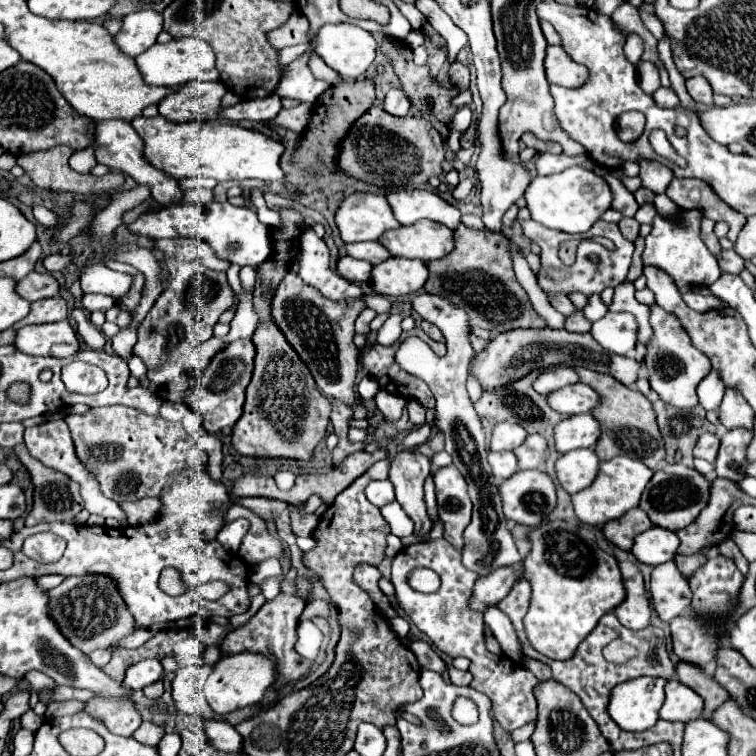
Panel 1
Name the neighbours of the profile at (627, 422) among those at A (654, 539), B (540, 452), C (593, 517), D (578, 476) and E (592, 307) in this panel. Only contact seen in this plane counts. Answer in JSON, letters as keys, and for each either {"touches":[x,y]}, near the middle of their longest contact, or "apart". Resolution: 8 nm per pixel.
{"A":"apart","B":"apart","C":{"touches":[632,458]},"D":{"touches":[596,453]},"E":"apart"}

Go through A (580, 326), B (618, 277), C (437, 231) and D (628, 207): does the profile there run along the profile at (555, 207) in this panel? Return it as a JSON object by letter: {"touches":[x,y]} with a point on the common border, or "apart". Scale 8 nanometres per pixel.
{"A":"apart","B":{"touches":[550,227]},"C":"apart","D":{"touches":[610,190]}}

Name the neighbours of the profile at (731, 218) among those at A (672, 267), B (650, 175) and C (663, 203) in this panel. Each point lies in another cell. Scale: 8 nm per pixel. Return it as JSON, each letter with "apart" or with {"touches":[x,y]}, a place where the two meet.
{"A":{"touches":[693,208]},"B":{"touches":[668,185]},"C":{"touches":[671,200]}}

